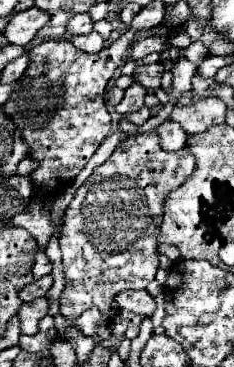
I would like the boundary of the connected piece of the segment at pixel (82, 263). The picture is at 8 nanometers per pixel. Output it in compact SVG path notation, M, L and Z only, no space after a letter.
M155 130L131 136L123 140L115 152L93 170L87 182L77 190L75 198L65 210L63 228L59 246L63 252L63 272L65 272L65 288L61 292L61 314L65 318L75 318L83 310L97 306L107 320L119 312L115 296L125 288L147 288L147 284L155 278L159 268L159 224L161 224L161 208L167 194L179 188L185 178L195 170L195 156L189 146L183 146L177 152L165 152L159 146L159 136Z

